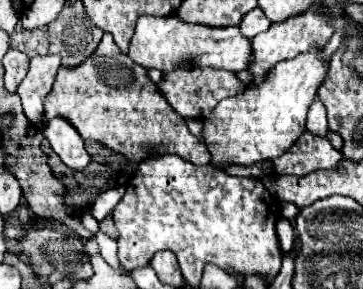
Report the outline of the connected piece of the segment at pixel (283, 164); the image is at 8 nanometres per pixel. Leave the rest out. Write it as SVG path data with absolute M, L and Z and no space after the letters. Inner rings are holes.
M304 132L288 152L284 152L278 160L270 162L274 174L278 176L308 176L310 172L318 170L334 170L340 160L342 154L334 150L326 138Z

